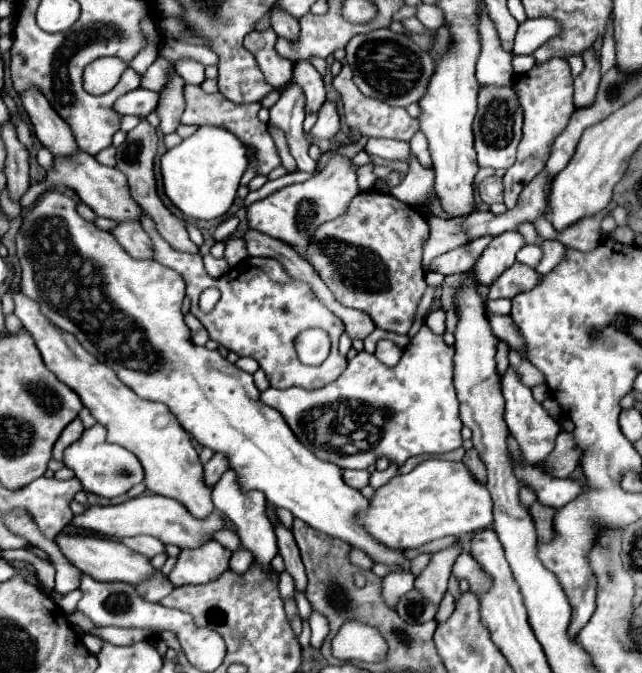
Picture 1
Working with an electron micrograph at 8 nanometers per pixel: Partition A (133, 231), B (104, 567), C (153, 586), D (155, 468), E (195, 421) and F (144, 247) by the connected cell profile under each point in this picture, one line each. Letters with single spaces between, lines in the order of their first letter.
A F
B
C
D
E

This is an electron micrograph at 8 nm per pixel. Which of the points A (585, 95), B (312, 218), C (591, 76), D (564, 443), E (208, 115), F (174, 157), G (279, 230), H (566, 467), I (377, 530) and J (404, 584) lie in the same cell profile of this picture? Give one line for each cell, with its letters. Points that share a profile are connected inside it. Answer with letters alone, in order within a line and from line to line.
A C
B G
D H
E
F
I
J

